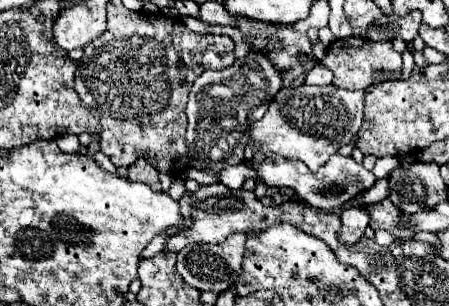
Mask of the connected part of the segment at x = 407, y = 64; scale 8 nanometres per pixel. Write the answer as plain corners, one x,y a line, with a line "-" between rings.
410,44
407,45
402,55
402,69
401,69
401,76
399,77
400,80
407,80
409,78
409,74
413,70
415,66
414,58
413,58
413,52
412,47

